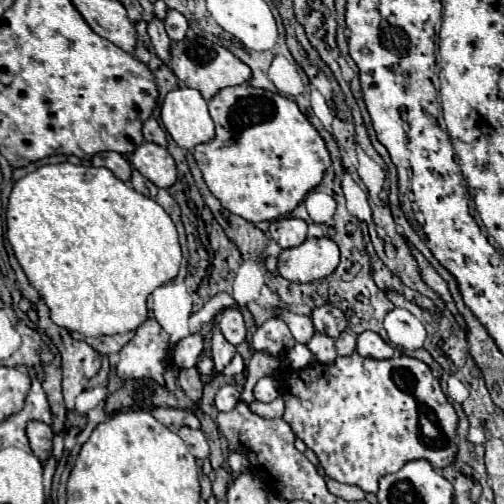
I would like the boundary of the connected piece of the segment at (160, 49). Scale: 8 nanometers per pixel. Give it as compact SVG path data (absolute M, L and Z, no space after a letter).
M160 20L148 22L148 36L152 40L152 46L154 46L158 58L164 64L170 64L170 38L168 38L168 34L164 30L164 24Z

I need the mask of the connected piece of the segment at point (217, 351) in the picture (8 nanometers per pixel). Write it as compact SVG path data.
M214 330L210 352L212 352L212 360L214 360L215 365L211 375L201 376L201 382L204 386L220 373L224 366L230 364L230 360L236 356L236 346L232 346L232 344L222 336L220 330Z

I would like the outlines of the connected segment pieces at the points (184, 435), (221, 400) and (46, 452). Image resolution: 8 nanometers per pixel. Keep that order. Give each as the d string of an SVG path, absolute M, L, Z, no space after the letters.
M182 426L178 430L178 436L188 444L190 452L200 458L200 460L206 460L208 454L210 454L210 448L208 448L208 442L204 438L204 434L200 430L194 430L194 428L188 428L188 426Z
M226 384L216 394L216 408L222 410L222 412L228 412L238 404L238 400L240 400L238 388L234 384Z
M32 422L26 428L26 436L34 456L40 460L48 460L48 456L52 454L52 436L54 436L52 428L44 422Z

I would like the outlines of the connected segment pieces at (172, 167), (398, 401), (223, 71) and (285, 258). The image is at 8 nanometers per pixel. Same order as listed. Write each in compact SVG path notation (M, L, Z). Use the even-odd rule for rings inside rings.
M144 142L142 146L138 146L136 152L132 154L132 164L144 178L148 178L158 188L166 190L176 182L178 170L174 158L166 148L158 144Z
M354 352L352 356L338 358L332 368L316 364L316 368L290 372L284 380L282 396L286 402L282 418L290 424L294 434L316 452L324 472L338 482L360 486L364 492L376 494L378 480L390 472L398 472L410 460L424 458L440 470L456 458L456 410L428 364L418 358L402 354L388 360L374 360Z
M186 38L186 40L180 40L180 42L172 42L172 72L188 88L196 88L202 94L204 100L210 100L218 90L222 90L226 86L244 84L252 76L252 70L240 58L236 58L224 46L214 44L206 38L194 38L194 40Z
M308 238L296 248L282 250L278 274L292 282L314 282L330 276L340 262L340 250L330 238Z

